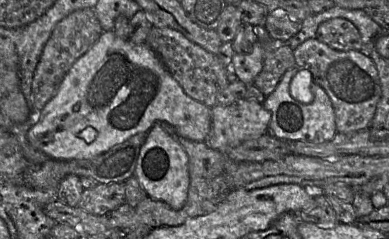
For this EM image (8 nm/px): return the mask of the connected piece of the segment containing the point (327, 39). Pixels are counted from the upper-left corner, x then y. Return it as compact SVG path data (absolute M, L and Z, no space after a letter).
M333 18L322 22L316 38L340 51L365 51L358 28L348 19Z

